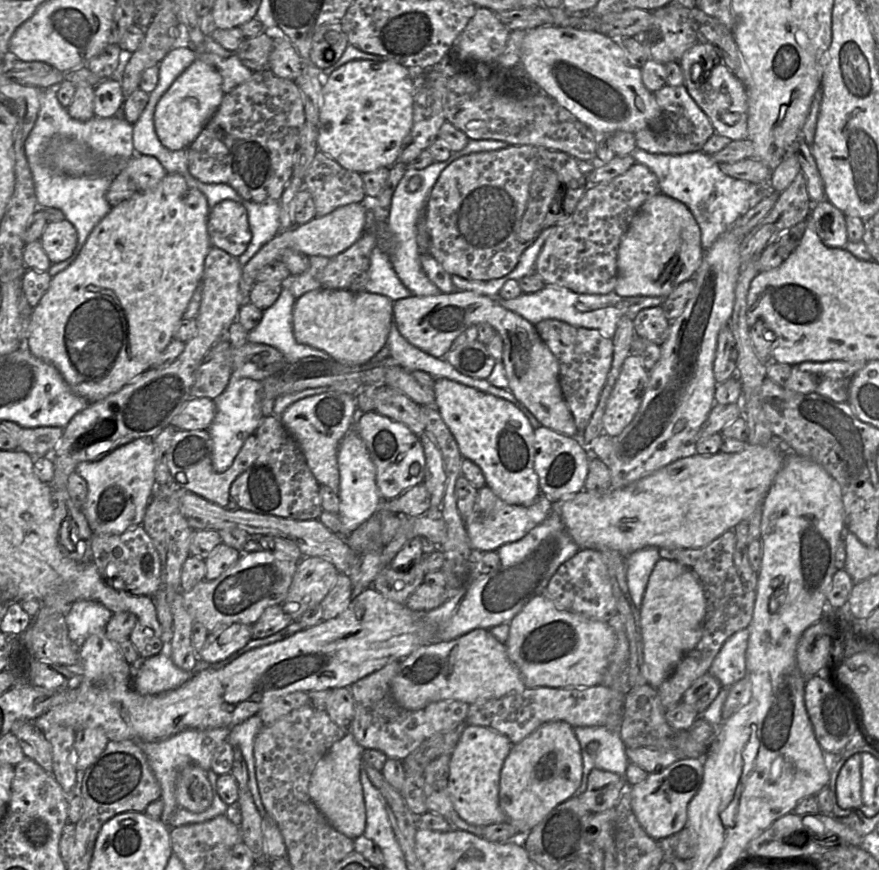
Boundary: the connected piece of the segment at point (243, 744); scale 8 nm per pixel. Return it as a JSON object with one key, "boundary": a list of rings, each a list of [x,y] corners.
{"boundary":[[[254,715],[244,722],[232,727],[230,734],[227,737],[227,741],[233,748],[238,747],[242,752],[247,766],[248,787],[252,794],[254,803],[263,818],[267,813],[263,806],[257,785],[254,760],[254,742],[262,727],[263,724],[261,719],[257,715]]]}

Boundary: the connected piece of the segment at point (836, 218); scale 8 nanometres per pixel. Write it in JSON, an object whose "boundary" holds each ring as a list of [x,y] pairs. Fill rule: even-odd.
{"boundary":[[[827,200],[813,205],[811,218],[823,244],[844,248],[848,242],[845,215]]]}

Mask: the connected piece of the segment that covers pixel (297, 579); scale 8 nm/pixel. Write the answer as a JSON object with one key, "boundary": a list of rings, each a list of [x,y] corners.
{"boundary":[[[303,557],[293,576],[283,611],[296,621],[309,608],[320,604],[334,586],[338,571],[322,557]]]}

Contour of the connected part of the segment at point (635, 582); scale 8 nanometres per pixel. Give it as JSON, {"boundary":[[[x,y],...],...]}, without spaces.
{"boundary":[[[654,546],[639,549],[625,557],[628,593],[639,610],[649,577],[659,559],[659,548]]]}

